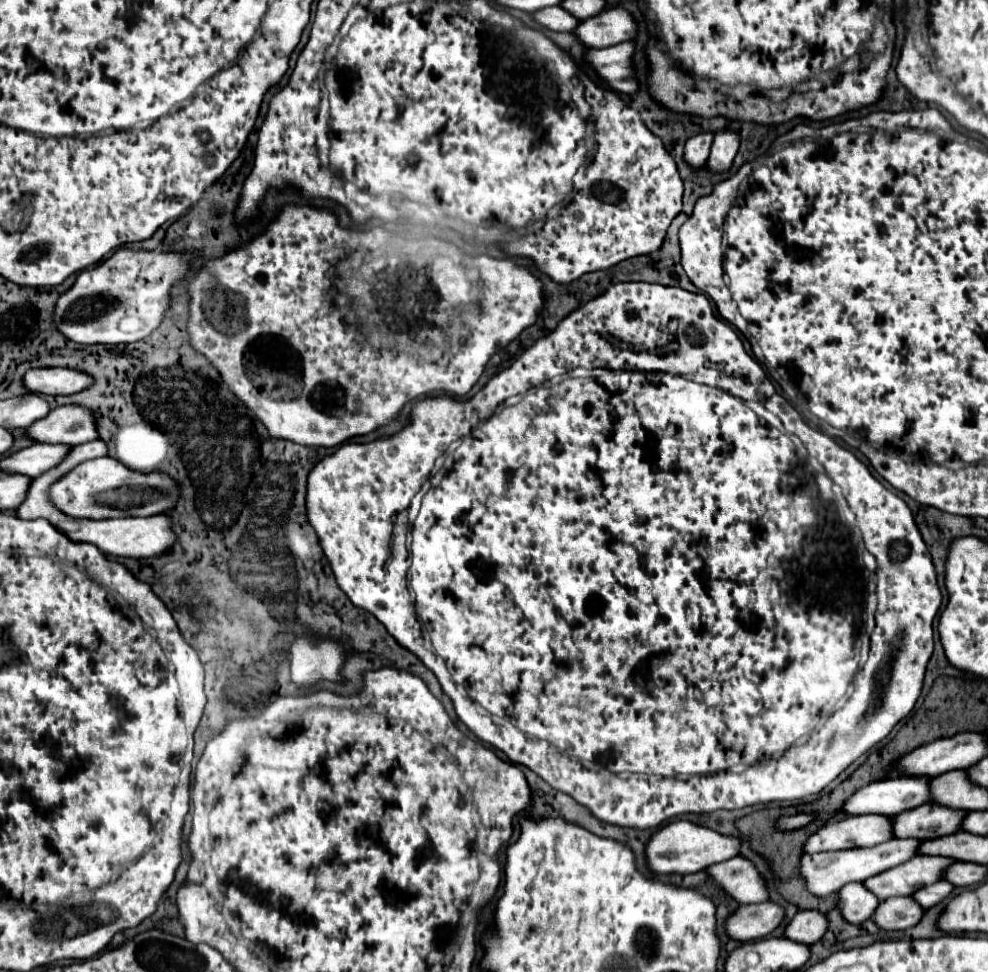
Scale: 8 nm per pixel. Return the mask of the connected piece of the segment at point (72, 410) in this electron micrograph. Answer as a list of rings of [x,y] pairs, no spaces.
[[[65,405],[49,411],[43,419],[27,427],[25,435],[35,443],[67,447],[75,447],[99,437],[95,433],[95,421],[91,421],[91,413],[87,413],[87,409],[79,409],[79,405]]]

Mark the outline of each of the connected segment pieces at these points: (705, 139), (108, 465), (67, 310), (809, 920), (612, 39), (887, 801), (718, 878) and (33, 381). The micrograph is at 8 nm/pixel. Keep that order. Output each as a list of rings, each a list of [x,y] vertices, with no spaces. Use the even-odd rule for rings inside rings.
[[[703,133],[703,135],[695,135],[695,137],[687,139],[685,151],[683,151],[685,163],[691,165],[695,171],[703,169],[707,157],[709,157],[711,143],[713,143],[713,133]]]
[[[99,457],[79,463],[57,483],[49,487],[49,501],[73,519],[113,519],[113,517],[149,517],[167,511],[179,499],[177,485],[163,473],[137,473],[117,459]]]
[[[117,249],[115,253],[111,252],[104,258],[105,261],[101,265],[97,265],[95,269],[87,269],[87,271],[81,271],[79,277],[76,274],[68,277],[61,285],[65,285],[65,293],[57,299],[55,303],[55,309],[53,309],[53,325],[59,333],[63,333],[69,341],[75,341],[75,343],[83,343],[83,345],[119,345],[119,343],[133,343],[133,341],[139,341],[143,337],[147,337],[151,331],[155,331],[159,327],[159,321],[163,319],[163,313],[169,309],[169,289],[173,285],[171,290],[172,297],[183,297],[187,301],[187,319],[189,318],[189,294],[187,293],[187,281],[183,279],[179,281],[181,277],[185,277],[187,273],[187,261],[189,261],[189,255],[187,253],[157,253],[157,251],[135,251],[135,249]]]
[[[799,911],[787,923],[783,937],[789,941],[803,943],[803,945],[813,945],[823,937],[825,931],[827,931],[825,915],[815,913],[815,911]]]
[[[617,7],[581,21],[573,35],[585,47],[611,47],[631,41],[637,35],[637,23],[625,9]]]
[[[887,777],[857,789],[845,803],[843,811],[855,815],[895,815],[903,809],[913,809],[929,801],[927,777]]]
[[[731,857],[707,869],[707,875],[737,903],[761,903],[767,899],[765,881],[755,865],[743,857]]]
[[[29,369],[21,383],[29,393],[71,395],[85,389],[91,383],[91,377],[85,373],[75,373],[75,369]]]

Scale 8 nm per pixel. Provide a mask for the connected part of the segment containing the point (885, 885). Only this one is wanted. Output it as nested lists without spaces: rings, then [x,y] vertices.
[[[913,857],[903,865],[887,869],[875,877],[863,881],[863,885],[875,893],[879,901],[897,895],[911,895],[923,885],[931,885],[941,879],[941,871],[947,869],[947,863],[953,863],[947,857]]]

